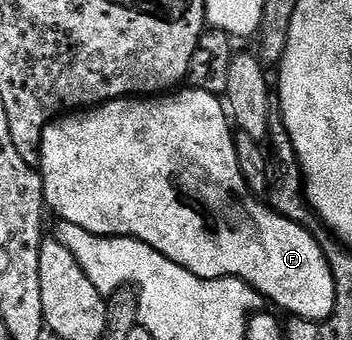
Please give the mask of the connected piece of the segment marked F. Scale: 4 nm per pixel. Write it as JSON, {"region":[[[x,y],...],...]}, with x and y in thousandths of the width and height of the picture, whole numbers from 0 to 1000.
{"region":[[[528,253],[514,265],[486,268],[480,276],[452,276],[423,288],[361,288],[352,294],[313,294],[304,306],[273,306],[264,318],[213,324],[196,335],[179,335],[125,382],[119,397],[119,468],[114,503],[119,509],[119,571],[128,597],[168,638],[168,650],[190,659],[213,659],[239,676],[250,676],[276,694],[372,694],[378,706],[409,712],[432,724],[466,759],[500,771],[500,782],[534,791],[582,824],[622,824],[628,812],[673,812],[679,824],[719,841],[759,885],[781,894],[781,909],[804,906],[824,918],[827,932],[852,941],[920,944],[949,921],[955,888],[955,841],[943,818],[943,794],[886,688],[855,656],[821,647],[790,624],[764,612],[764,597],[741,600],[736,579],[713,565],[682,512],[682,476],[670,465],[670,429],[665,426],[668,379],[636,315],[634,297],[616,282],[591,276],[580,265]]]}

